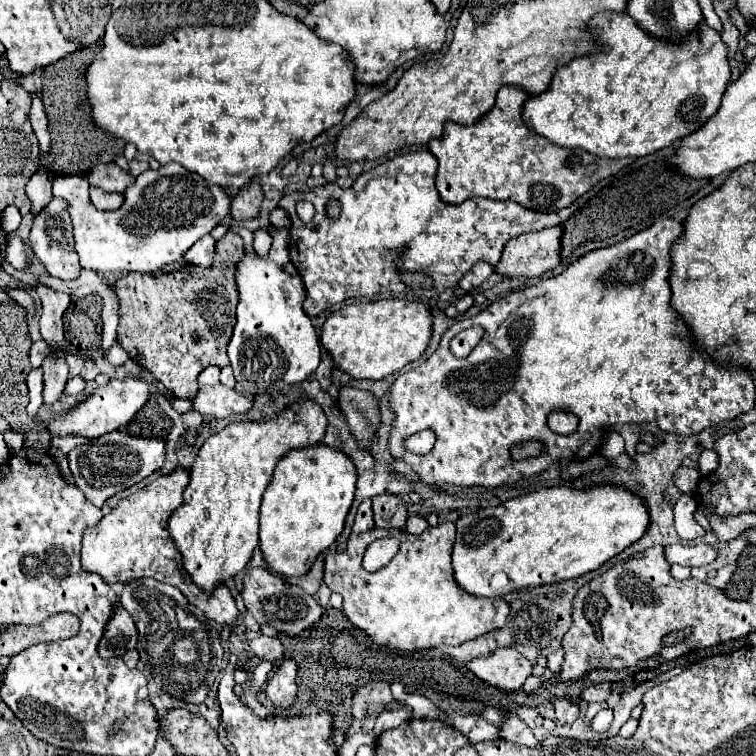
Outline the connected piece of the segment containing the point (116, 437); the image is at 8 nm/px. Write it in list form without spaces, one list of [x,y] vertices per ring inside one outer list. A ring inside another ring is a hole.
[[[109,432],[93,438],[89,444],[77,446],[69,452],[71,472],[75,476],[75,486],[85,494],[85,498],[101,508],[113,494],[141,482],[165,462],[165,440],[163,438],[135,438],[125,432]]]

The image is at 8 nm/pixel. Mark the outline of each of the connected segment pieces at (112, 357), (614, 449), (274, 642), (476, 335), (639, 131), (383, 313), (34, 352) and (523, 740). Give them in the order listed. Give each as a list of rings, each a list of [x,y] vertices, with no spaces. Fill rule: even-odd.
[[[113,344],[111,346],[111,350],[107,352],[107,356],[109,356],[109,362],[113,364],[113,366],[121,366],[121,364],[125,364],[127,362],[127,352],[119,346],[119,344]]]
[[[611,432],[607,434],[609,440],[605,440],[605,444],[601,446],[601,453],[607,453],[608,458],[616,458],[624,453],[624,440],[619,432]]]
[[[259,636],[255,640],[249,642],[251,654],[257,656],[263,662],[273,662],[277,664],[283,658],[283,646],[279,642],[279,638],[271,638],[271,636]]]
[[[473,326],[463,330],[451,340],[451,352],[458,358],[466,357],[479,343],[483,334],[484,330],[481,326]]]
[[[609,11],[595,14],[589,21],[589,28],[597,32],[597,40],[605,44],[605,50],[575,58],[567,66],[559,68],[549,88],[525,102],[521,118],[535,134],[557,146],[581,148],[599,158],[637,158],[653,154],[665,146],[671,146],[675,140],[693,134],[717,112],[731,78],[727,48],[717,30],[701,24],[697,32],[683,42],[683,46],[671,46],[641,32],[629,14]]]
[[[383,298],[367,304],[351,304],[335,310],[321,326],[321,342],[333,358],[335,368],[353,378],[387,378],[409,362],[419,360],[433,332],[433,314],[429,304],[399,298]]]
[[[37,340],[37,342],[33,342],[31,352],[29,352],[31,366],[33,366],[33,368],[41,368],[45,356],[47,356],[47,344],[45,344],[45,340]]]
[[[509,714],[507,722],[499,730],[501,730],[503,740],[509,740],[513,744],[527,746],[527,748],[537,748],[539,746],[539,740],[533,736],[533,732],[527,728],[527,724],[521,722],[515,714]]]

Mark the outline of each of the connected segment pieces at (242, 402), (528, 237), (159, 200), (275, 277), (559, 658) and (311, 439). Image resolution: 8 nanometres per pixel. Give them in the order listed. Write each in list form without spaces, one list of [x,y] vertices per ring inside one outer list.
[[[223,384],[199,388],[197,396],[193,398],[193,410],[199,412],[201,416],[227,418],[231,414],[243,414],[249,408],[251,408],[251,400],[247,396]]]
[[[563,226],[515,236],[505,246],[495,270],[501,276],[541,276],[561,262],[561,238]]]
[[[167,164],[159,170],[147,170],[137,176],[135,184],[125,190],[125,204],[113,212],[95,210],[89,200],[89,183],[83,176],[69,176],[55,180],[55,196],[61,196],[71,206],[71,222],[75,234],[75,250],[81,258],[81,266],[95,270],[99,274],[105,272],[143,272],[153,274],[161,270],[161,266],[179,260],[197,240],[211,234],[211,230],[229,216],[231,196],[221,188],[207,184],[205,178],[195,172],[185,170],[179,164]]]
[[[271,228],[273,246],[267,256],[245,254],[235,268],[239,292],[237,324],[227,346],[231,368],[241,390],[249,394],[273,394],[283,386],[305,380],[321,360],[319,336],[311,318],[303,312],[305,288],[301,278],[289,276],[283,266],[289,262],[287,228]]]
[[[557,648],[547,656],[547,668],[557,676],[557,672],[561,670],[561,664],[563,664],[563,648]]]
[[[301,400],[287,406],[273,420],[235,422],[205,440],[195,464],[191,466],[191,480],[183,492],[183,506],[169,518],[169,534],[183,556],[183,568],[193,576],[193,582],[199,588],[211,592],[219,582],[225,582],[247,566],[259,544],[259,504],[267,484],[271,482],[275,462],[293,448],[319,444],[325,436],[327,424],[327,416],[317,402]]]

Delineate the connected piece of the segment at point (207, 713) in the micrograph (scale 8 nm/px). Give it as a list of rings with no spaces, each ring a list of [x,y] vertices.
[[[215,688],[209,690],[209,694],[207,694],[207,698],[205,698],[203,704],[197,706],[197,704],[187,704],[187,702],[185,702],[185,708],[187,708],[187,710],[193,710],[193,712],[197,712],[197,714],[201,714],[201,716],[205,716],[209,724],[215,724],[215,726],[217,726],[219,706],[217,706],[217,698],[215,698]]]

